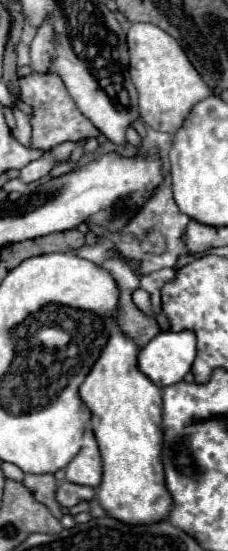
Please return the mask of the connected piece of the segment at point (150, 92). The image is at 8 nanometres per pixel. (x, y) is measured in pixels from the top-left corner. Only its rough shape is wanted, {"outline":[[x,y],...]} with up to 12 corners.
{"outline":[[131,24],[141,120],[175,134],[211,90],[179,42]]}

